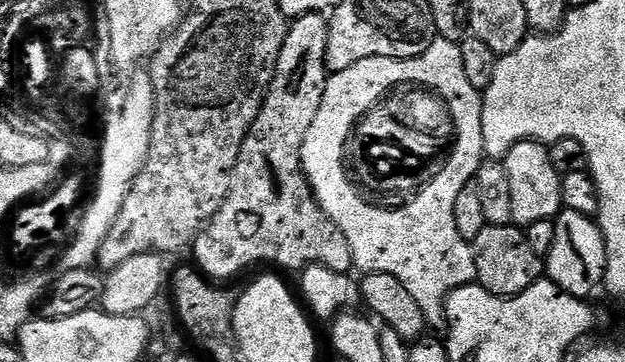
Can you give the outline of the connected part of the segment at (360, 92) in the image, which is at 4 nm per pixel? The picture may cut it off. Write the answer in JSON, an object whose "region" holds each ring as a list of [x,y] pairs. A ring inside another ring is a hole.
{"region":[[[441,37],[435,38],[429,49],[414,59],[372,57],[350,63],[347,68],[347,71],[338,71],[335,75],[333,72],[327,78],[324,101],[320,101],[316,121],[312,121],[308,137],[304,137],[302,174],[310,182],[324,213],[328,213],[328,217],[336,221],[340,233],[348,237],[354,267],[362,273],[388,273],[396,277],[396,281],[400,281],[400,285],[416,297],[416,305],[420,305],[420,313],[424,313],[427,324],[431,328],[441,328],[446,321],[446,298],[456,289],[475,282],[478,277],[471,240],[456,229],[454,214],[460,189],[471,183],[484,158],[482,95],[472,81],[468,81],[468,73],[464,73],[461,46]],[[413,79],[448,101],[448,110],[460,129],[452,159],[458,171],[442,171],[435,179],[433,176],[407,207],[389,211],[386,207],[373,207],[358,196],[357,189],[346,176],[342,159],[346,155],[348,133],[358,111],[390,93],[397,83],[410,83]]]}

